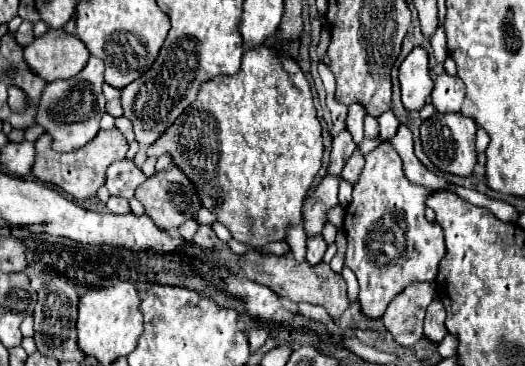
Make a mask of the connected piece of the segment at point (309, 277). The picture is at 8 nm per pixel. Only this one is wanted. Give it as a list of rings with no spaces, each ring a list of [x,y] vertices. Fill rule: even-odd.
[[[251,250],[251,252],[245,252],[239,256],[239,266],[249,280],[271,288],[281,298],[287,298],[291,302],[309,302],[309,304],[323,306],[333,320],[337,320],[349,306],[349,298],[345,292],[347,290],[345,280],[339,274],[335,274],[329,268],[329,264],[325,264],[325,262],[319,262],[315,266],[309,266],[307,262],[295,264],[291,252],[287,252],[283,256],[273,256],[273,254],[263,256],[263,254],[257,254]]]

